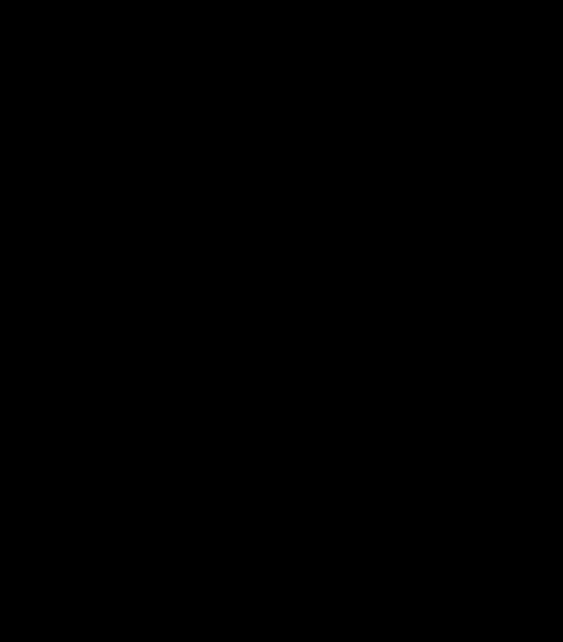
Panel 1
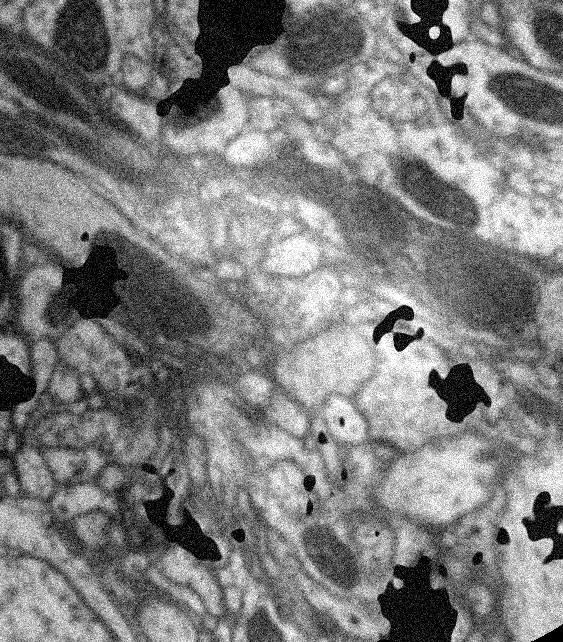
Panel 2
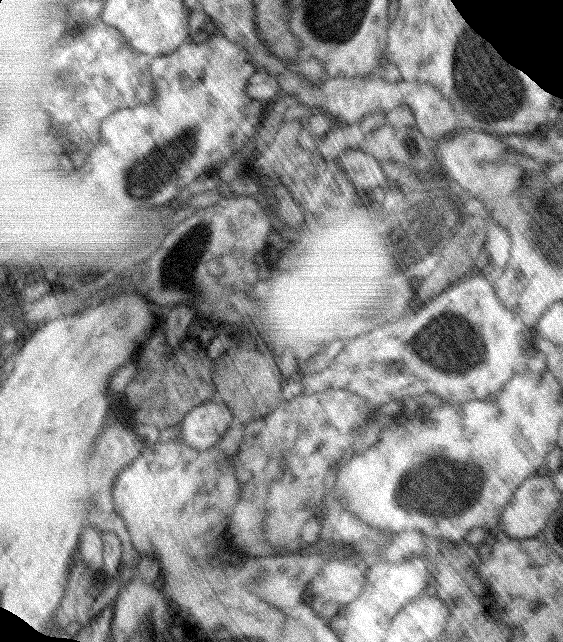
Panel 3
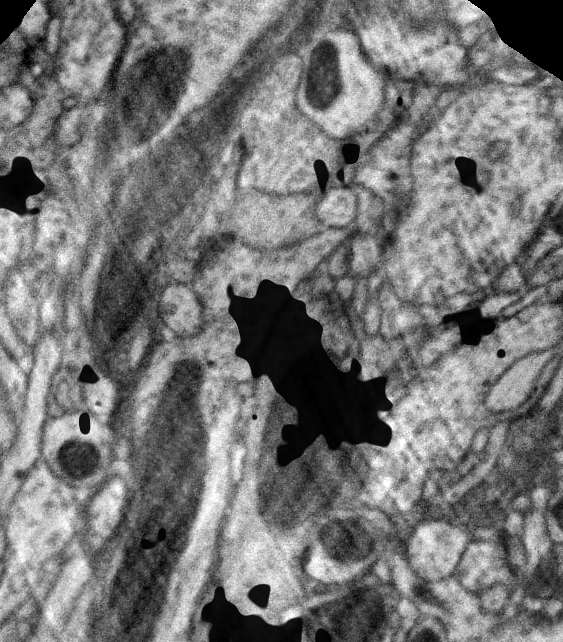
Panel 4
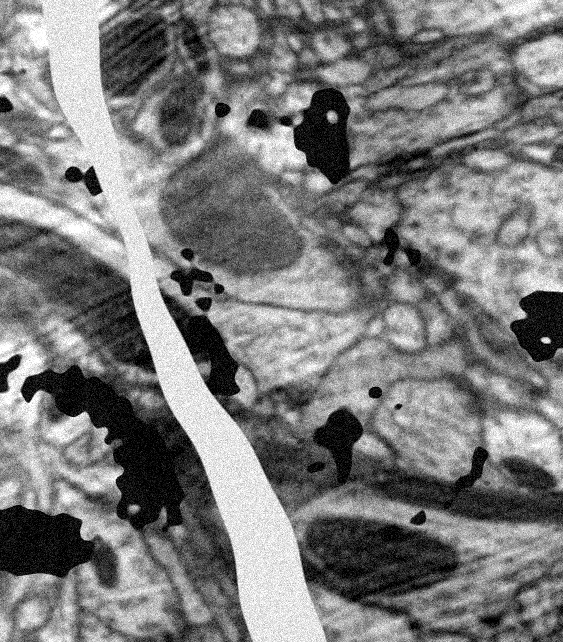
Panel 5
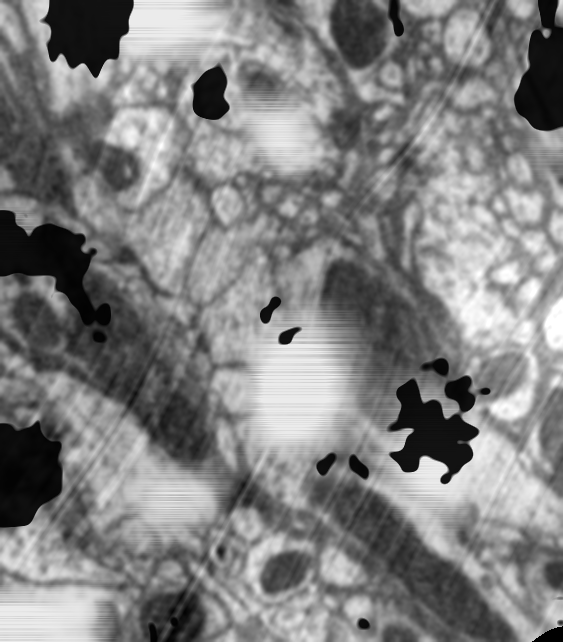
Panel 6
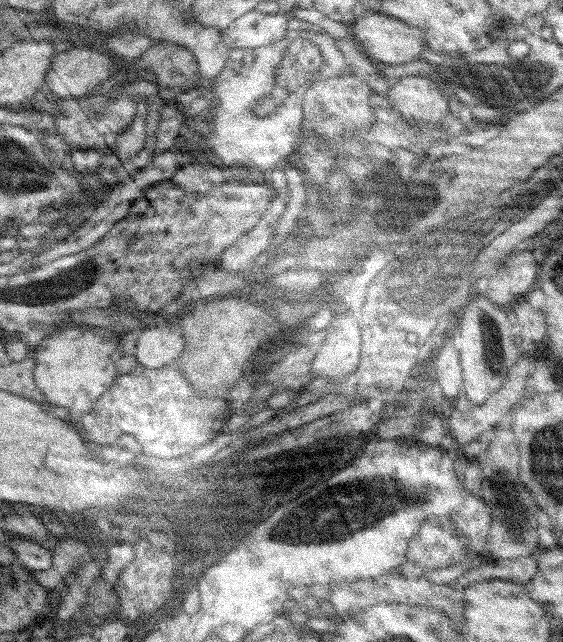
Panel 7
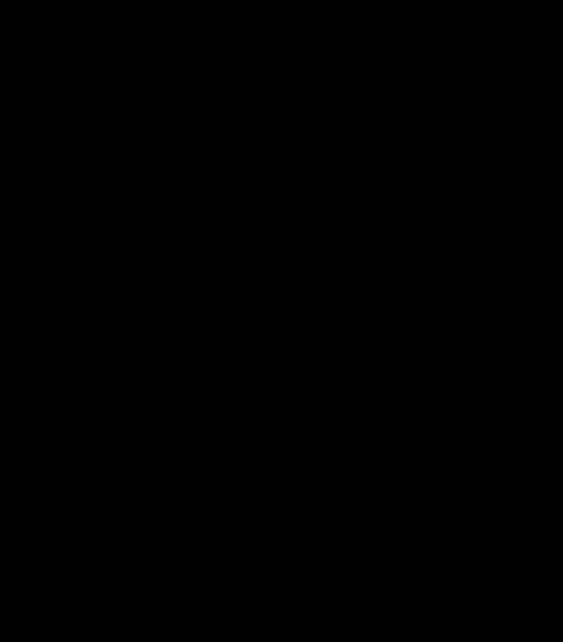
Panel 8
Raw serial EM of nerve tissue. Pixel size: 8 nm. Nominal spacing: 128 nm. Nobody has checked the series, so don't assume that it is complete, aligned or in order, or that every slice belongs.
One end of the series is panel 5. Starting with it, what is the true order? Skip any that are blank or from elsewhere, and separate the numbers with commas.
5, 4, 6, 2, 7, 3

